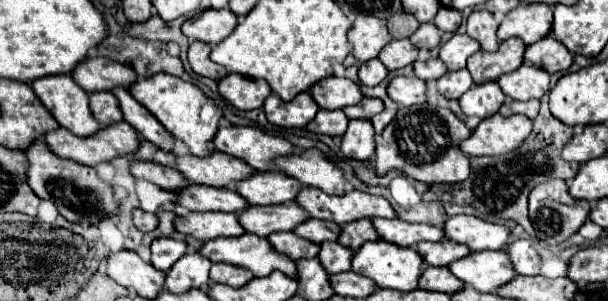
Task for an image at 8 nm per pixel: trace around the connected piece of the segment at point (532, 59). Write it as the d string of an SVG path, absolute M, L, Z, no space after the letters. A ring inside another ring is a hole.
M546 36L530 46L526 46L524 52L524 64L528 66L538 66L552 72L566 72L572 64L574 56L566 50L566 46L562 46L562 42L558 42L554 36Z

